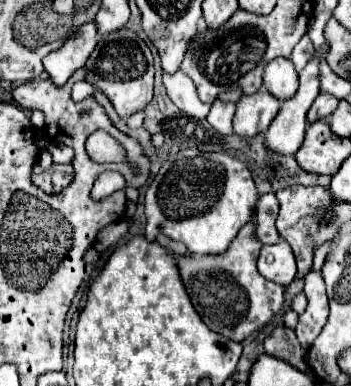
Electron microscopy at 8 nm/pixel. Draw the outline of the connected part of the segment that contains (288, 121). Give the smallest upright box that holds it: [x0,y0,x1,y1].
[265,57,319,155]

